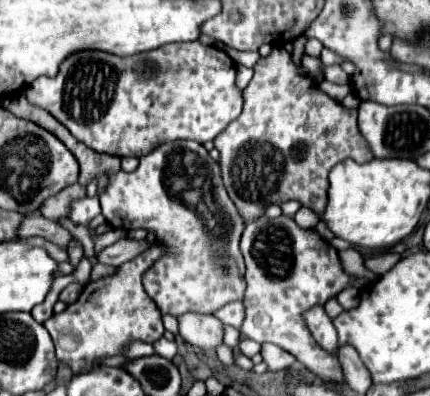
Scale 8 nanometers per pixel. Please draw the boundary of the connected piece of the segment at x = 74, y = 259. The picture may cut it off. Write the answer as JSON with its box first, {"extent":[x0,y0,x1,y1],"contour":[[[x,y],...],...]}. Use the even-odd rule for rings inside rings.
{"extent":[68,237,84,267],"contour":[[[72,237],[70,245],[68,245],[68,255],[70,255],[70,263],[72,263],[74,267],[78,265],[78,261],[80,261],[82,255],[84,255],[84,251],[82,251],[82,243],[80,243],[76,237]]]}

